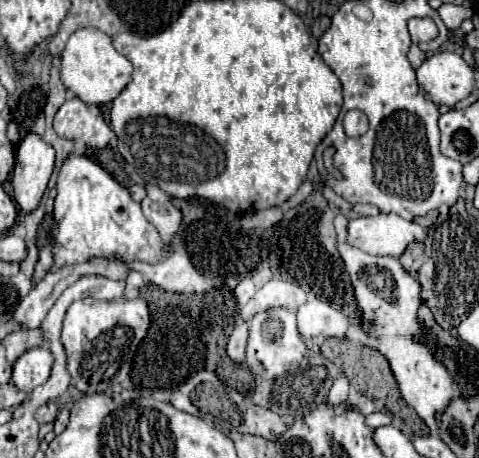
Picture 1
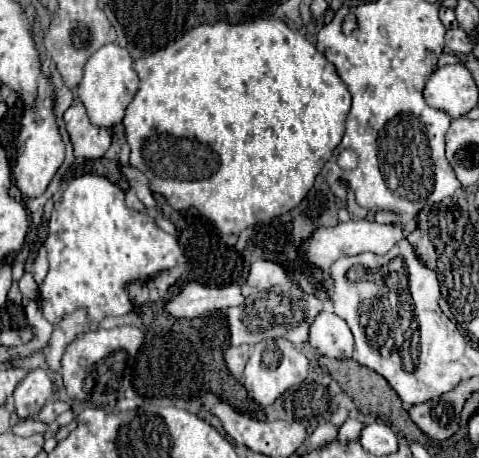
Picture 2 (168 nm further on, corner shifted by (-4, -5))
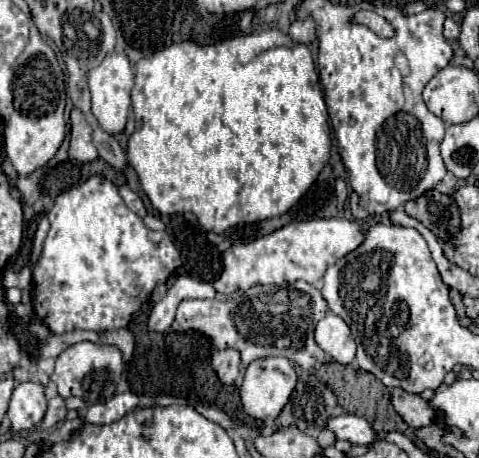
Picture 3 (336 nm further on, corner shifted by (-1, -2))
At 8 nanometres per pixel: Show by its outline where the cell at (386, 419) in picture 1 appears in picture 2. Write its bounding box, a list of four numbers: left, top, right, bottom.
[338,418,366,442]

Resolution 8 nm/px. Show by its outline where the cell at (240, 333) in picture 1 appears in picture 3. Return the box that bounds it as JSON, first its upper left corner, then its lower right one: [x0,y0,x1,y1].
[211,349,241,385]

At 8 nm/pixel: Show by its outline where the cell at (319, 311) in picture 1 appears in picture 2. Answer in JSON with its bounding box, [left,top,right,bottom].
[310,310,354,358]

